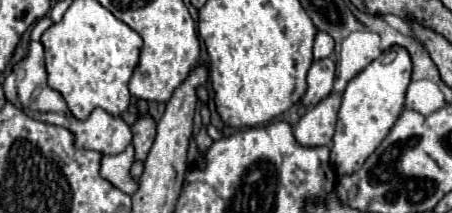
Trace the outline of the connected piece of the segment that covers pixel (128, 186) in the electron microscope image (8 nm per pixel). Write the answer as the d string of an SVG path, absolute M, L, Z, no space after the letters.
M129 145L119 155L105 155L101 161L101 177L107 179L113 187L121 189L127 195L137 191L137 181L131 177L131 165L135 161L135 147Z

